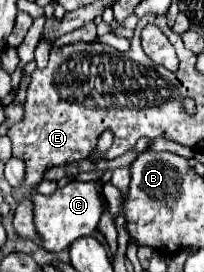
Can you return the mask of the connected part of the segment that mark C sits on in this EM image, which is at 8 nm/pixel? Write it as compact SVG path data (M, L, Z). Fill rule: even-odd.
M106 174L100 182L70 182L64 188L58 188L52 196L42 196L34 192L34 224L38 234L44 240L44 250L48 252L62 252L70 248L70 244L82 236L90 236L100 222L104 212L106 198L102 194L102 186L108 182Z

